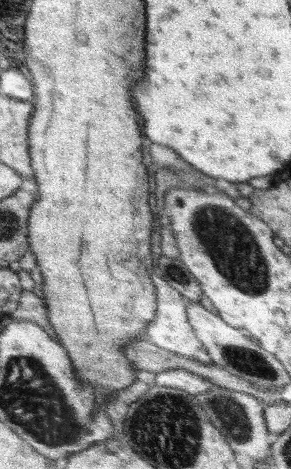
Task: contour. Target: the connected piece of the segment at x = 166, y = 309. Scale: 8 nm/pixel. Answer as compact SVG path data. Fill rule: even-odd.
M151 271L150 279L157 288L157 310L155 318L147 325L144 336L159 348L186 356L203 364L211 364L212 360L209 353L205 350L203 343L196 337L195 331L188 321L185 298L155 272Z

